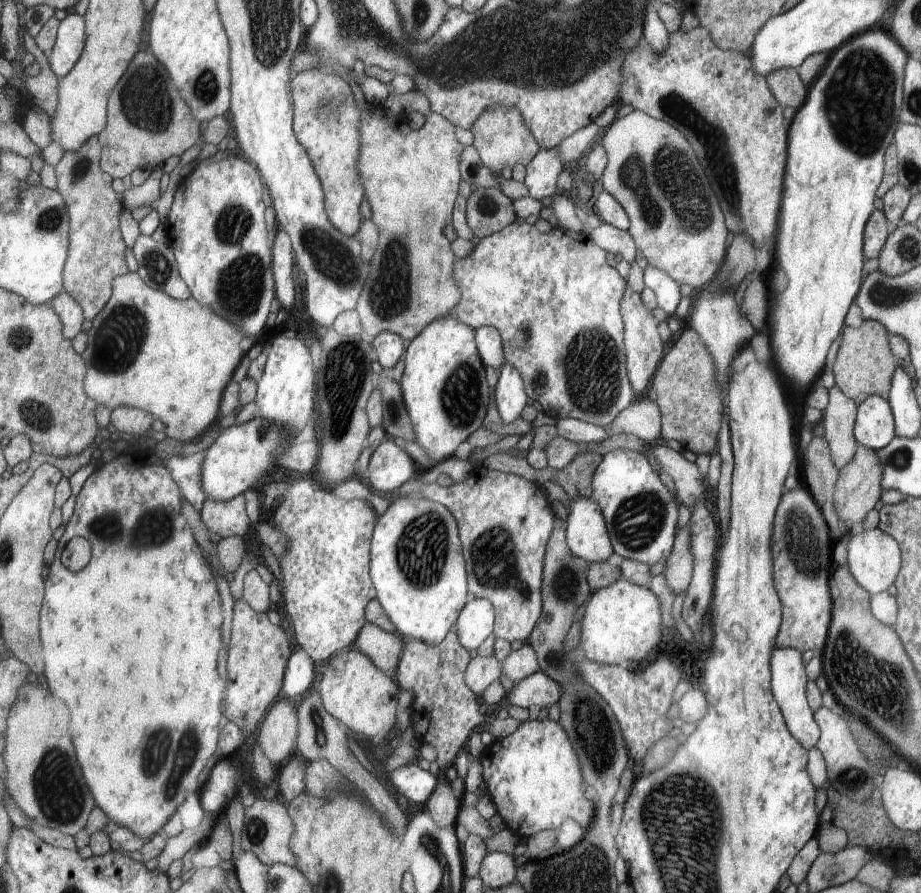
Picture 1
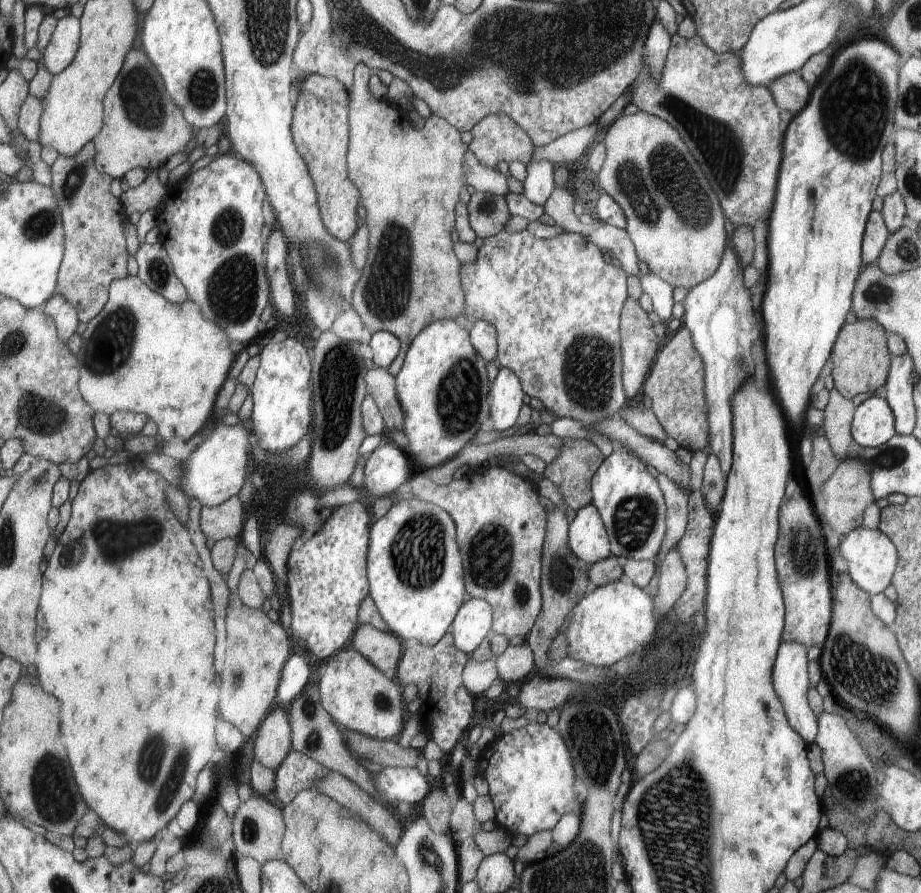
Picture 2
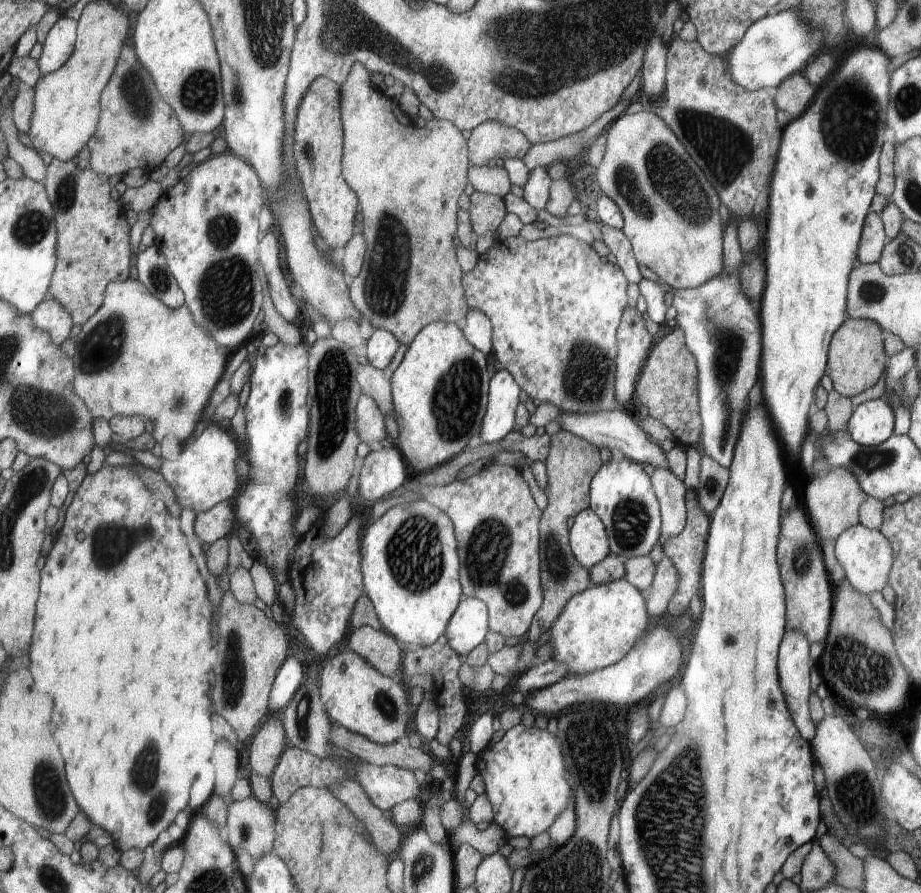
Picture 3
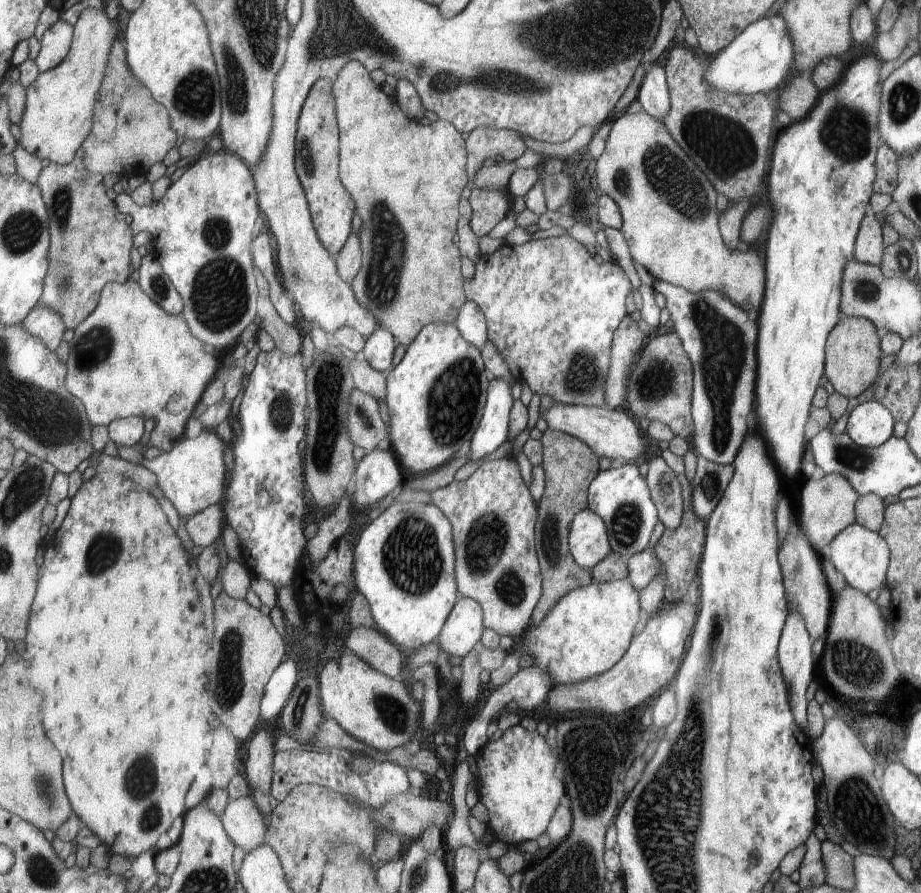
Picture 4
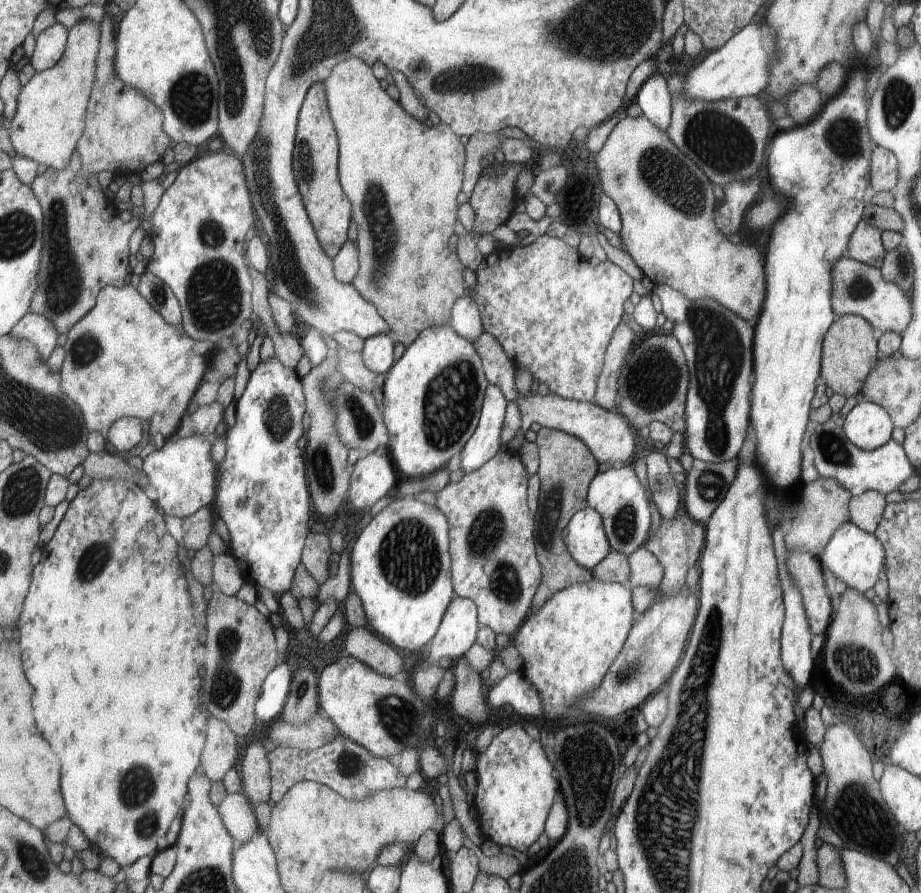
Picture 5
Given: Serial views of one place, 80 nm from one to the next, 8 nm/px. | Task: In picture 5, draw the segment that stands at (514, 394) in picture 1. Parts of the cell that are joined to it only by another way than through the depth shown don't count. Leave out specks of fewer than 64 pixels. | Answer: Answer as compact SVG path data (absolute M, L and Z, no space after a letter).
M489 383L485 388L479 424L468 444L461 450L459 469L463 472L468 473L479 468L499 451L504 412L510 403L498 386Z

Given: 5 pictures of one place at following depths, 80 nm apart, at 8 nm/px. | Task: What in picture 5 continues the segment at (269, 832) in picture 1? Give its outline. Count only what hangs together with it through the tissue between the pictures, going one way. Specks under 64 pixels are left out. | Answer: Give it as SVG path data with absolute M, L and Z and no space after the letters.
M241 792L226 793L216 809L236 845L242 845L259 833L253 805Z

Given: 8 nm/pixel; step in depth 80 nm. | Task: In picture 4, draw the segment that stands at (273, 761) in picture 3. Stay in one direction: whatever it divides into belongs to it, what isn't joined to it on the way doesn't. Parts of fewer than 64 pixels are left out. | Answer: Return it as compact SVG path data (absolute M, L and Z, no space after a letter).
M259 729L253 735L253 738L250 738L249 742L247 742L247 755L244 758L245 780L248 783L250 792L254 790L260 790L265 794L269 792L272 780L273 742L275 742L275 738L265 729Z

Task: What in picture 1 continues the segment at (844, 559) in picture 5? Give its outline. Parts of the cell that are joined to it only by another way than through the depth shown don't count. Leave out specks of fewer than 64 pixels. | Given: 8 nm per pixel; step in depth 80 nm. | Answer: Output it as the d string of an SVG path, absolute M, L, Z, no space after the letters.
M877 527L869 530L863 529L863 532L853 534L846 551L846 565L852 577L869 594L872 595L873 593L886 590L896 580L895 574L899 574L902 560L900 546L891 535L885 534L884 531L879 530Z

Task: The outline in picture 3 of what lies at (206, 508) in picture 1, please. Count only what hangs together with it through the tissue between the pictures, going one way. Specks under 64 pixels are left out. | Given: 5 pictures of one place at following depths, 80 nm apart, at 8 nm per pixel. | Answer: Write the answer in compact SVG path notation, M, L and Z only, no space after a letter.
M228 499L211 506L209 510L199 512L195 520L195 534L201 540L204 547L216 542L221 536L227 536L231 524L233 524L233 500Z

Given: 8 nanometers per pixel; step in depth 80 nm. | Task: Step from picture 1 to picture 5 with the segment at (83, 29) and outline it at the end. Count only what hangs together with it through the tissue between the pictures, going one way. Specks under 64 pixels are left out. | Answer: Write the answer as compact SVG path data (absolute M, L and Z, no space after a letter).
M59 22L41 32L30 63L38 71L46 71L54 67L64 57L68 48L70 30Z

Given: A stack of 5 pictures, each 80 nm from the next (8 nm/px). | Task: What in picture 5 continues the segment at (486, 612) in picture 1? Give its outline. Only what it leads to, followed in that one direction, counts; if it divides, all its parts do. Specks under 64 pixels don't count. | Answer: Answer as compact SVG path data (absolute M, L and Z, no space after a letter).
M454 596L436 630L436 636L429 643L427 658L420 665L422 671L438 665L440 658L456 660L476 642L480 628L476 603L465 597Z

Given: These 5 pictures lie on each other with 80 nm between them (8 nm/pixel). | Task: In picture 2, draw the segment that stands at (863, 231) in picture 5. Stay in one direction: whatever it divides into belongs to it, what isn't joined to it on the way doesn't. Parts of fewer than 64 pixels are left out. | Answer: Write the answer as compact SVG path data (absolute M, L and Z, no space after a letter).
M873 211L870 213L867 225L864 227L863 242L860 249L863 265L874 263L880 257L881 250L884 249L889 234L880 212Z

